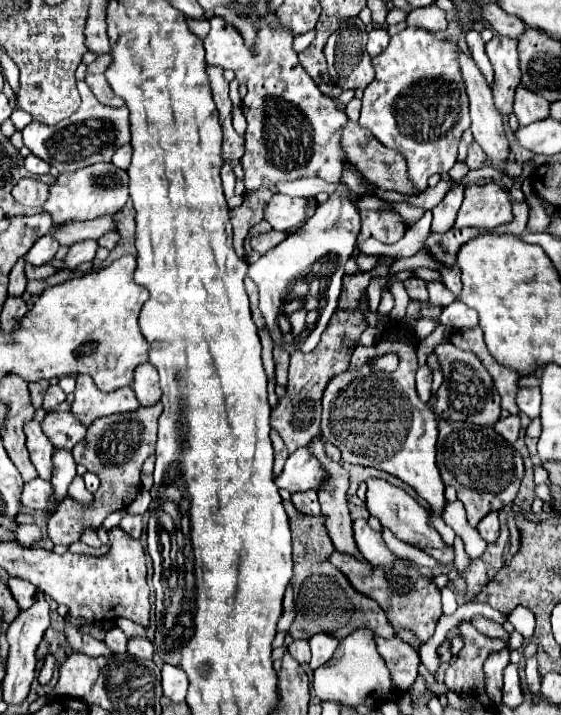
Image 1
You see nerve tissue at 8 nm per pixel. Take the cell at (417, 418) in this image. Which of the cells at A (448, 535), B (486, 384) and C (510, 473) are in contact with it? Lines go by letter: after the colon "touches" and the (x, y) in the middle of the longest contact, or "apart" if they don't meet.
A: touches (435, 515)
B: touches (433, 413)
C: touches (435, 455)

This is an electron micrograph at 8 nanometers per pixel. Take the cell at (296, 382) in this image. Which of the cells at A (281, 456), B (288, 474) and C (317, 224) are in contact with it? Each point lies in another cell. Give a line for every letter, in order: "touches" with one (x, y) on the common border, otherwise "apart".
A: touches (282, 440)
B: touches (298, 449)
C: touches (320, 335)

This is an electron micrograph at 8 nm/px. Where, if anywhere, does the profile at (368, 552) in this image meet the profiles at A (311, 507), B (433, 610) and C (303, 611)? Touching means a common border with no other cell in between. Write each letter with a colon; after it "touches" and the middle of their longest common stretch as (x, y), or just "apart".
A: apart
B: touches (382, 566)
C: apart

